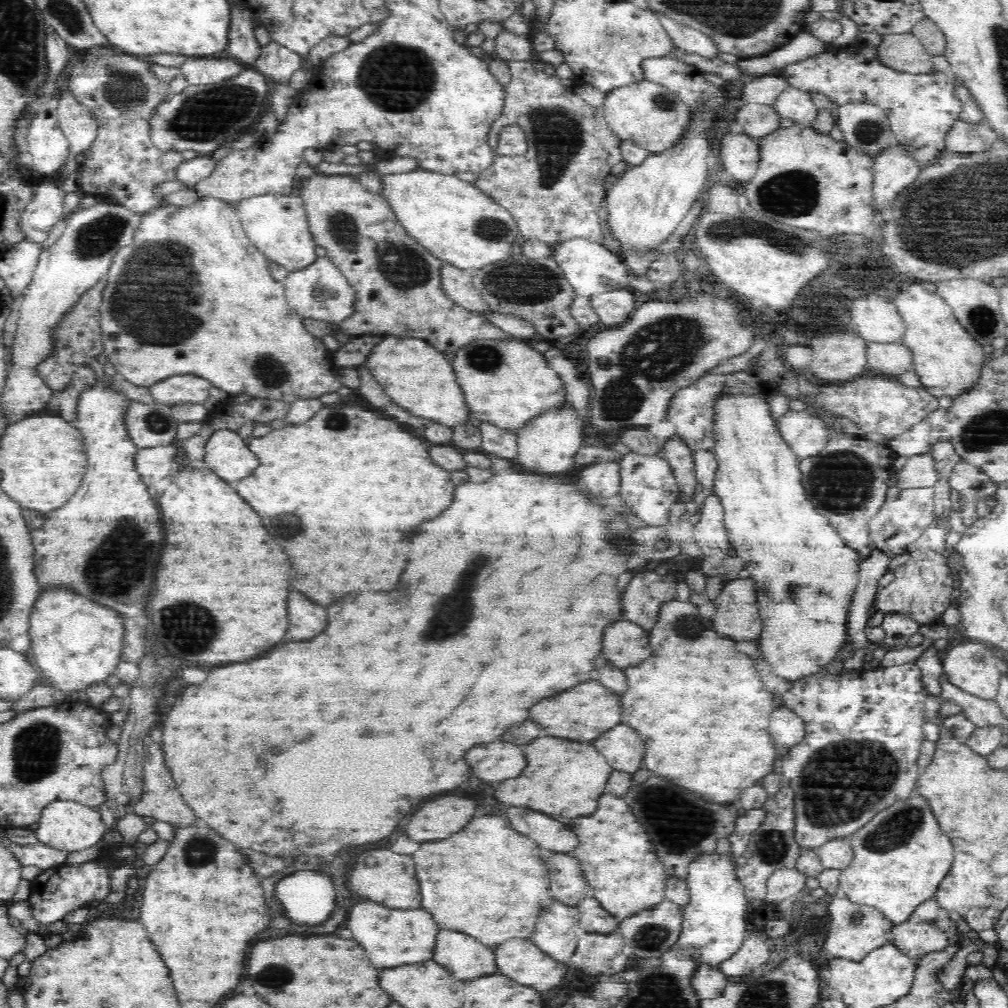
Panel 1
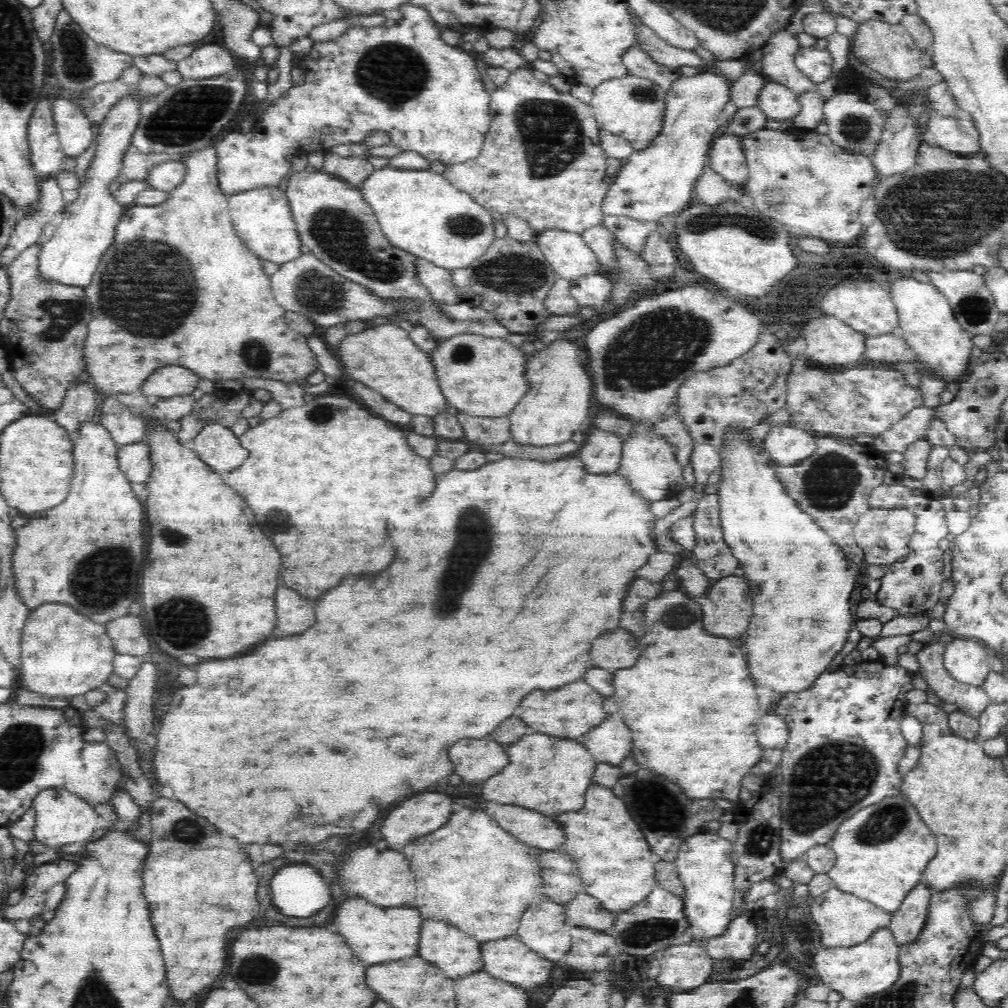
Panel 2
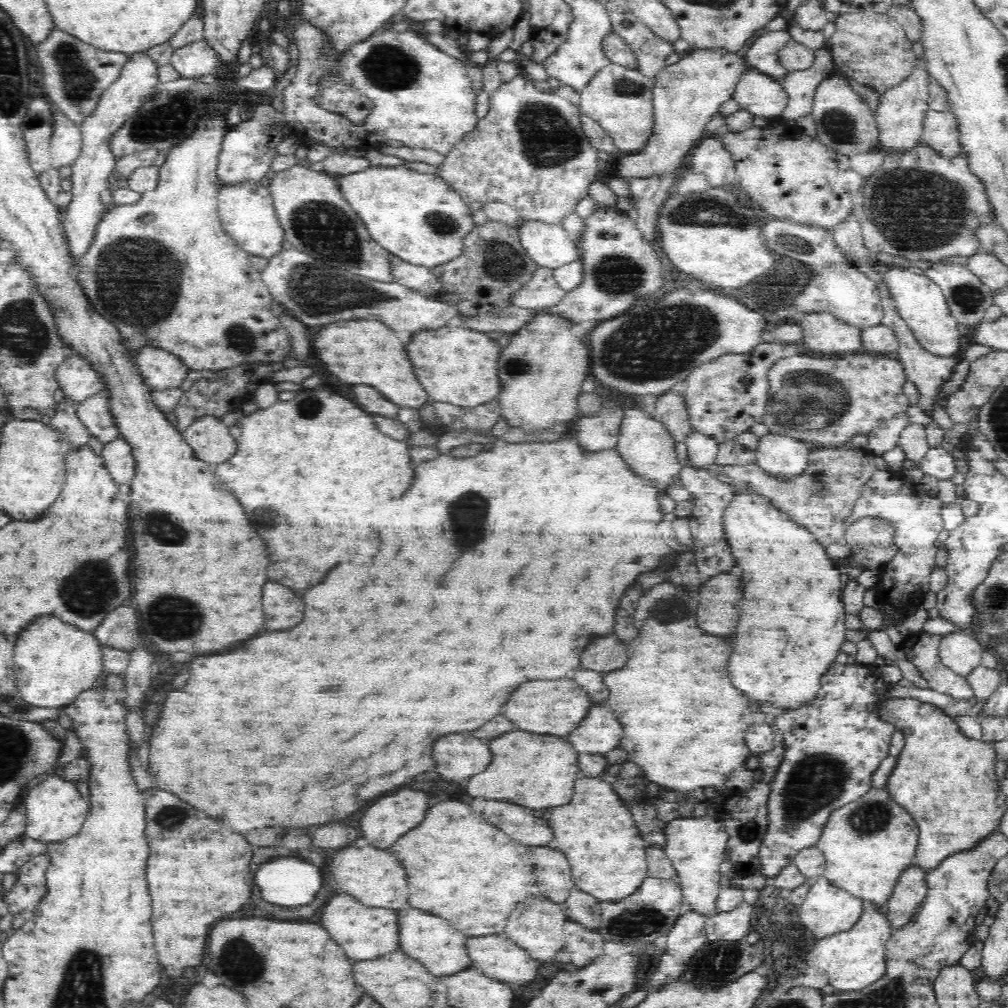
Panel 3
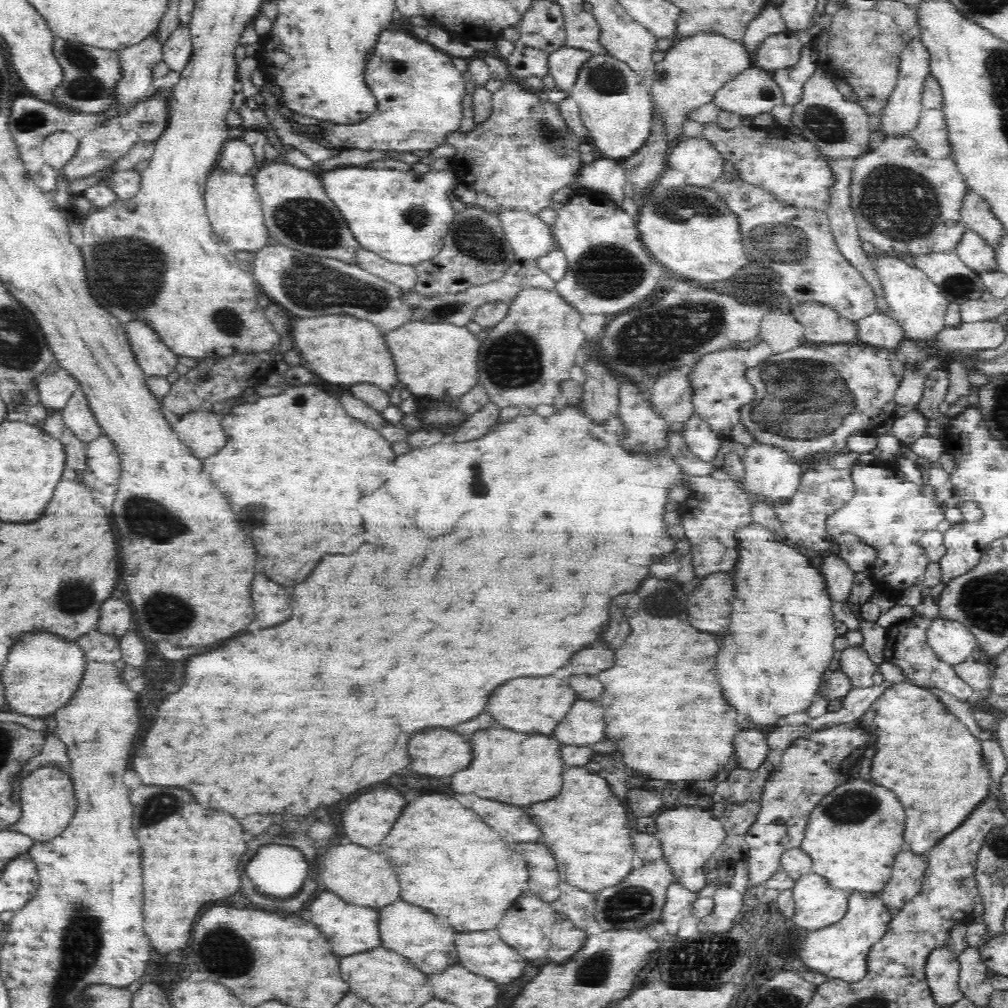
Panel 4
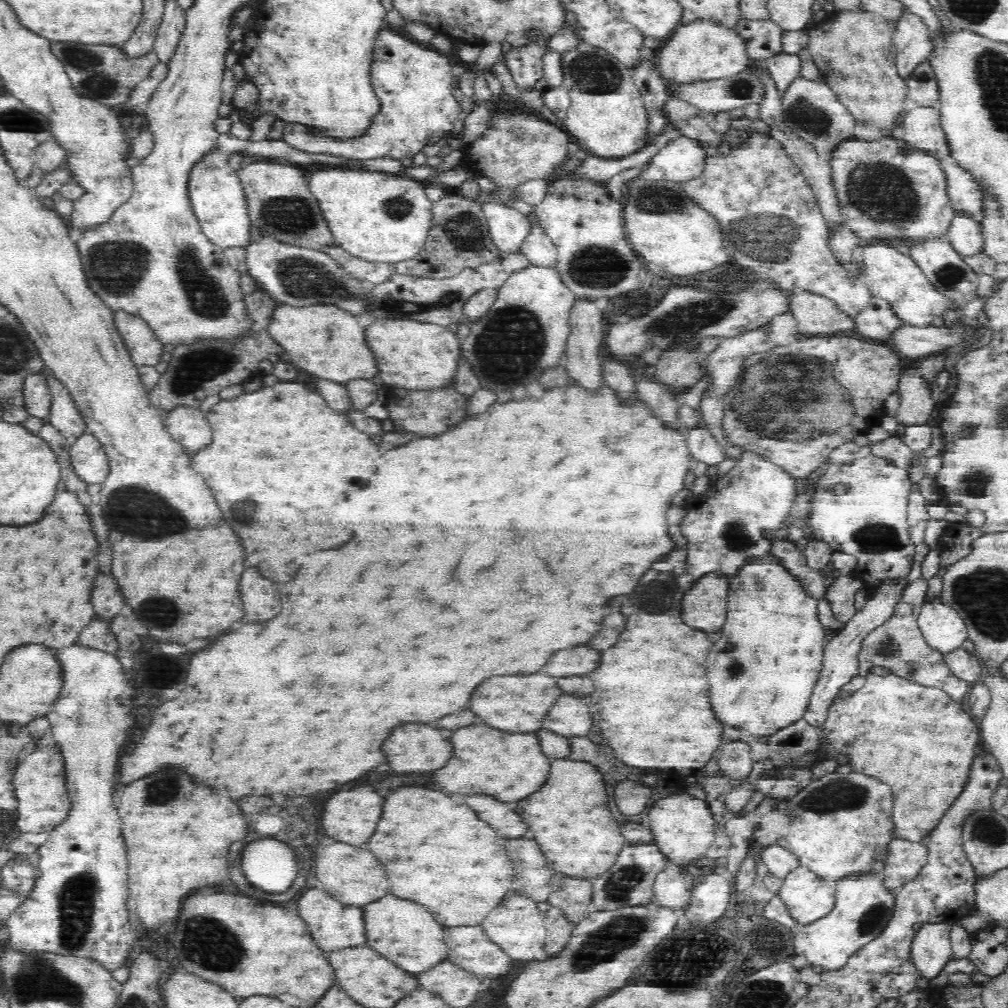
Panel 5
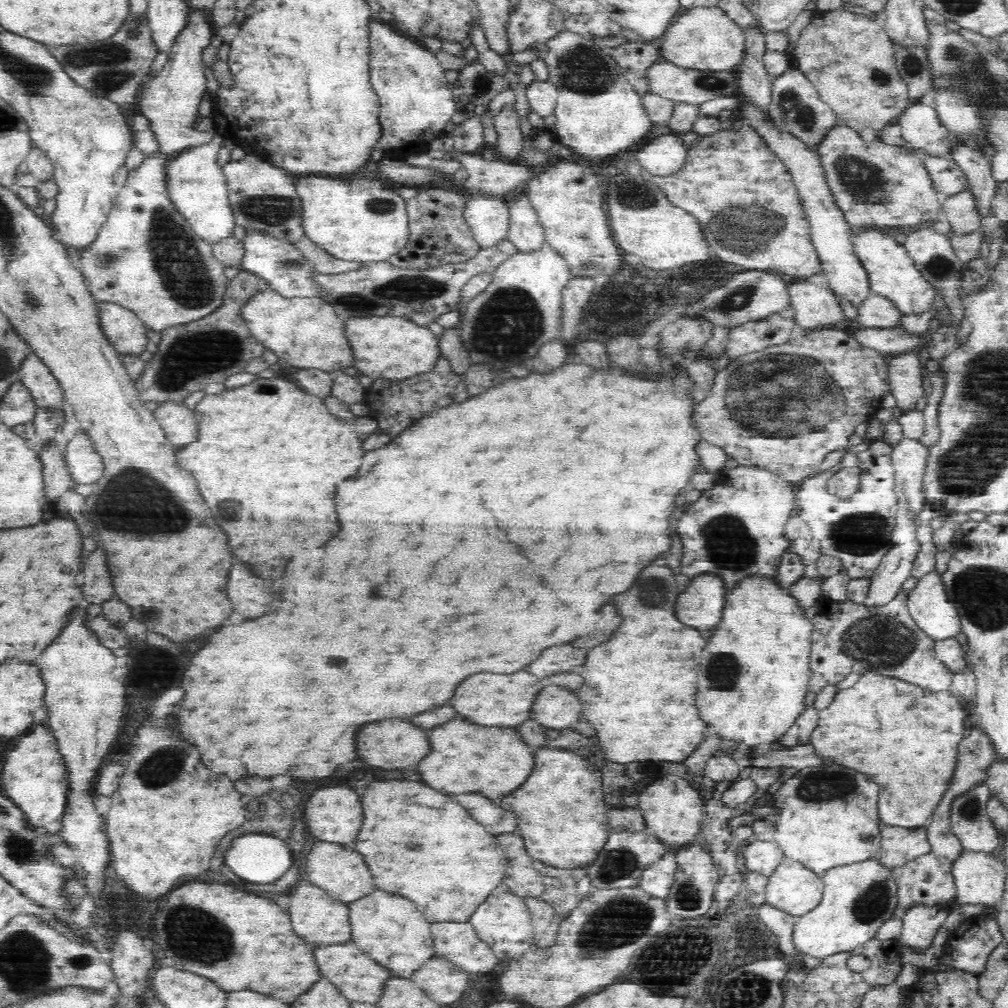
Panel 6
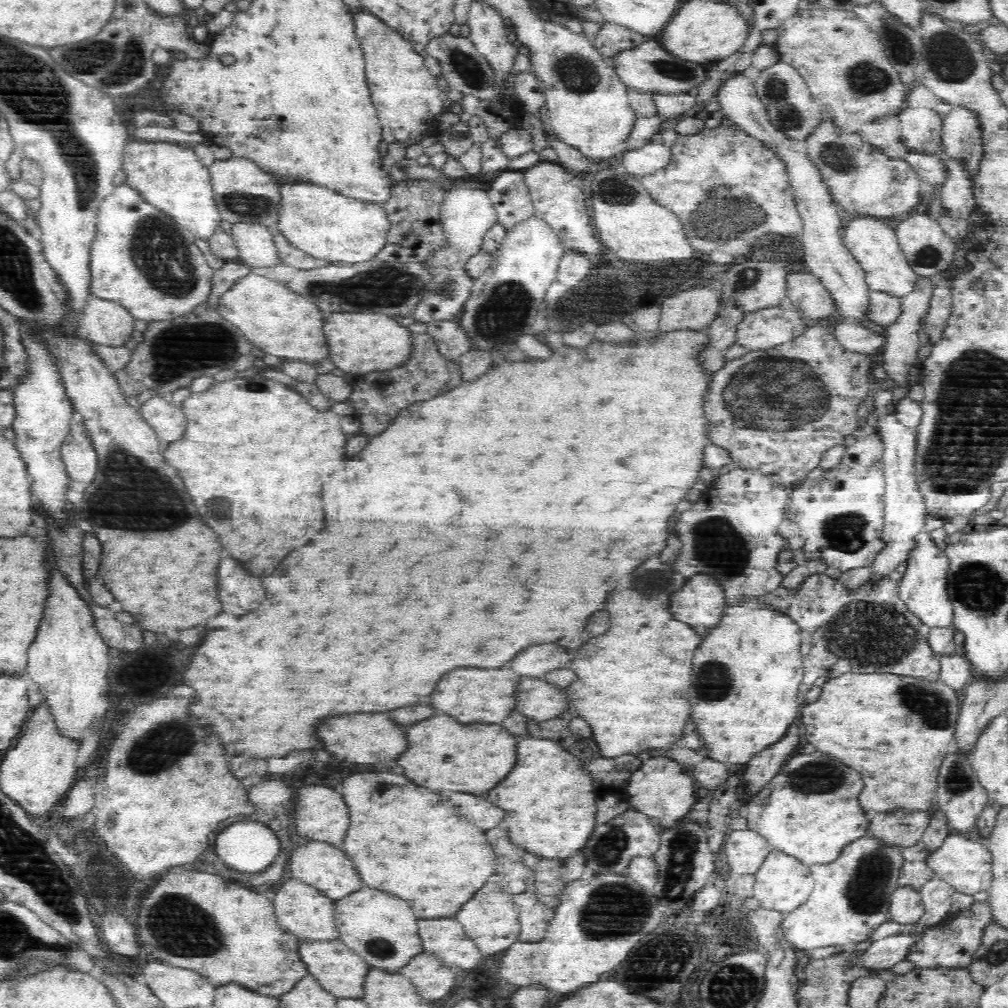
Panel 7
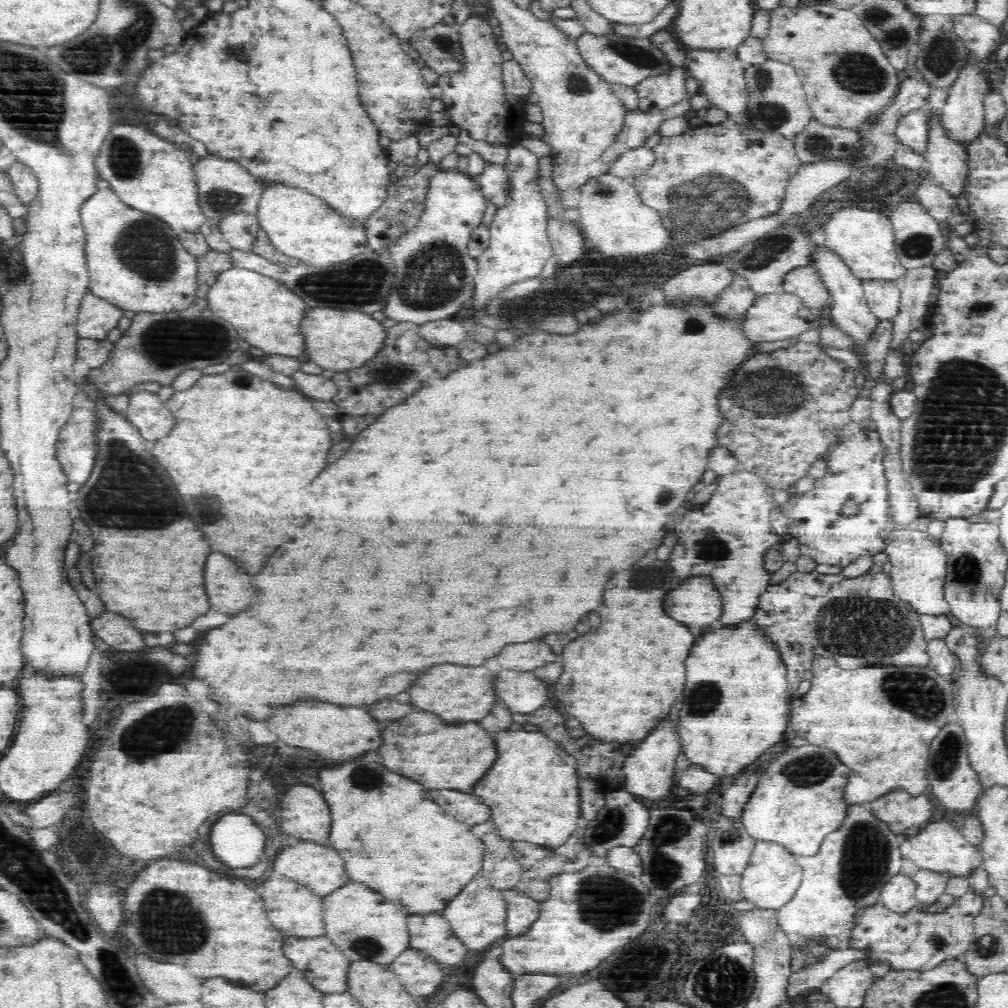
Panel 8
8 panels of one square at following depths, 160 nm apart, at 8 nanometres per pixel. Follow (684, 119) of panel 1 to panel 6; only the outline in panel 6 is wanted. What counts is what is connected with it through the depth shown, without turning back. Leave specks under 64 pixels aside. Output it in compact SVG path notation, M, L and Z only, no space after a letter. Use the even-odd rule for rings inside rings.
M562 29L547 41L546 54L541 60L546 65L548 78L546 81L533 81L526 86L526 98L529 108L538 116L556 116L551 132L557 141L569 146L575 153L584 156L610 156L623 149L630 149L638 144L652 126L646 112L642 108L640 95L629 81L622 76L620 68L608 55L607 49L598 47L594 41L579 34Z

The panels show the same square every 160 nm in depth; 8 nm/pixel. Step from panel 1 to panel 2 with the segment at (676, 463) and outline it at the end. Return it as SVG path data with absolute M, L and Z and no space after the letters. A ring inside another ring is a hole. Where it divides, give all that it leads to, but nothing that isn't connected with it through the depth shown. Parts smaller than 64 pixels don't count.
M669 412L668 418L660 424L654 425L653 430L668 439L674 449L674 454L682 468L690 464L690 453L695 443L686 424L681 424L681 415L678 412Z

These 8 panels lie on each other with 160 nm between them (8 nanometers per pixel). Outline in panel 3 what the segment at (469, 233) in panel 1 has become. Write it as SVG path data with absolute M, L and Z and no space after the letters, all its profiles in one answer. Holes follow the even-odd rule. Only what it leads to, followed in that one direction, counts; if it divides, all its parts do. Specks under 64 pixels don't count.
M403 164L371 166L360 172L351 172L335 178L340 194L366 227L367 235L380 248L408 264L424 266L431 270L436 265L454 260L454 257L461 253L463 238L471 233L471 228L475 225L468 204L446 183L444 177L437 173L424 174Z

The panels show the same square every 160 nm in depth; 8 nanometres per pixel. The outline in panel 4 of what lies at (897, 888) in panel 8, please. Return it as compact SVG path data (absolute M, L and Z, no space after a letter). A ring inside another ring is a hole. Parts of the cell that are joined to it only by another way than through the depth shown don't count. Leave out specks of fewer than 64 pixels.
M949 945L931 949L926 955L924 972L937 1006L949 1005L962 998L958 988L959 962Z

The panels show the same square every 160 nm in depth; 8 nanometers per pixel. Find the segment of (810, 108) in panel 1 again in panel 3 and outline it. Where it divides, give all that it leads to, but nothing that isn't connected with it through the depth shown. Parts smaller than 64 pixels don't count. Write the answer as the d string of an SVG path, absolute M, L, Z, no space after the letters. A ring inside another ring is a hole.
M748 68L731 94L738 108L752 116L772 118L782 116L787 94L780 81L770 75Z

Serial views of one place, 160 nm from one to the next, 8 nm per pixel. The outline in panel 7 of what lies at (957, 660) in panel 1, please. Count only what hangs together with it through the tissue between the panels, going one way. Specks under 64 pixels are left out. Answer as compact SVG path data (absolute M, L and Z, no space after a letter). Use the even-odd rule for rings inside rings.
M927 531L914 535L916 544L908 552L906 570L902 580L897 582L898 596L924 624L929 627L953 627L953 606L947 591L947 572L950 561L943 545L937 545Z

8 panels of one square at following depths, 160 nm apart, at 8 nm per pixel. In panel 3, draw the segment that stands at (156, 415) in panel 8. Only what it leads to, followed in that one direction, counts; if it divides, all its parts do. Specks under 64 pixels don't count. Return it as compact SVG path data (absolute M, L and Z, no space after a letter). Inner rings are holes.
M212 415L199 416L180 433L192 447L194 454L212 466L224 462L237 449L229 427Z

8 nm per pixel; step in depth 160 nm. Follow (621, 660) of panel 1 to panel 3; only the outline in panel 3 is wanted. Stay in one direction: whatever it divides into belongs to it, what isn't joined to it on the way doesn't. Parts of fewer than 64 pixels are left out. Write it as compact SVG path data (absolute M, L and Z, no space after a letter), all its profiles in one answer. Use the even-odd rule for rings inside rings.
M616 634L598 638L586 648L586 652L582 652L580 666L602 674L622 668L628 659L625 647L626 645L616 638Z

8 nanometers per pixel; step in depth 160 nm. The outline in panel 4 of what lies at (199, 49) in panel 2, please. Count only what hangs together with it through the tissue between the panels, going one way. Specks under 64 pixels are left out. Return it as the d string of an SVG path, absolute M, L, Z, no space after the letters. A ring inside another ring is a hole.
M179 22L162 43L161 53L162 61L170 70L181 72L191 55L189 28Z

